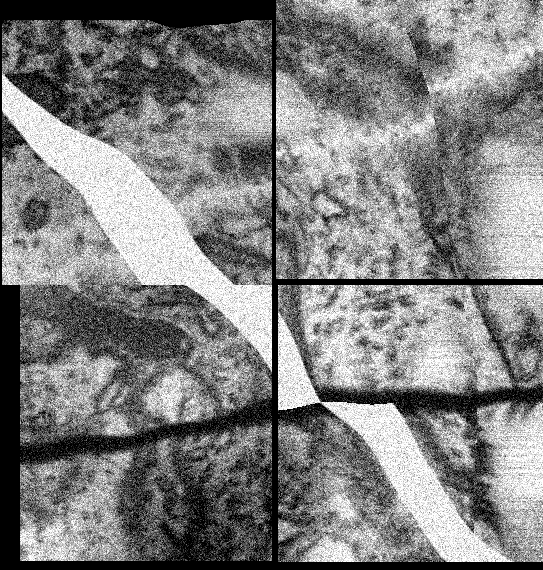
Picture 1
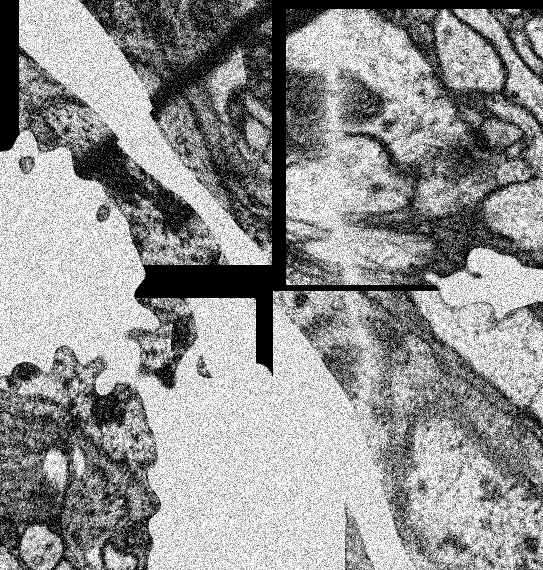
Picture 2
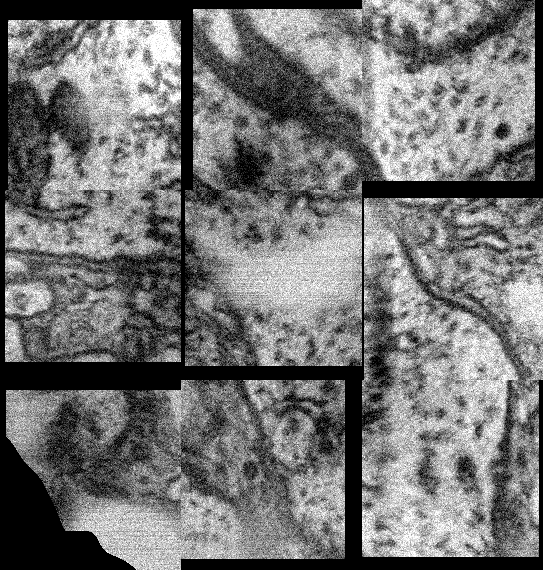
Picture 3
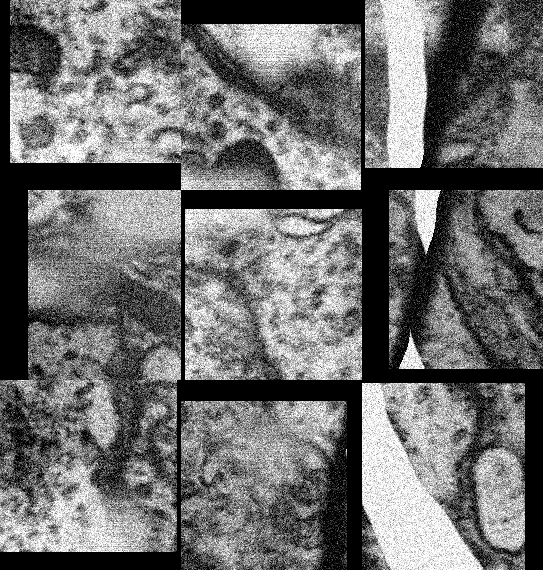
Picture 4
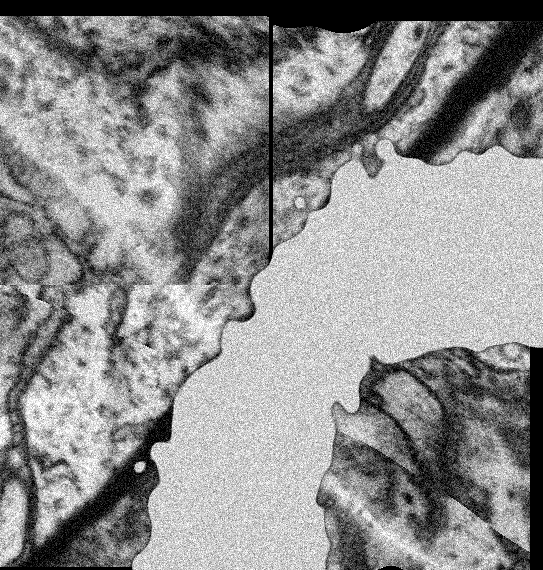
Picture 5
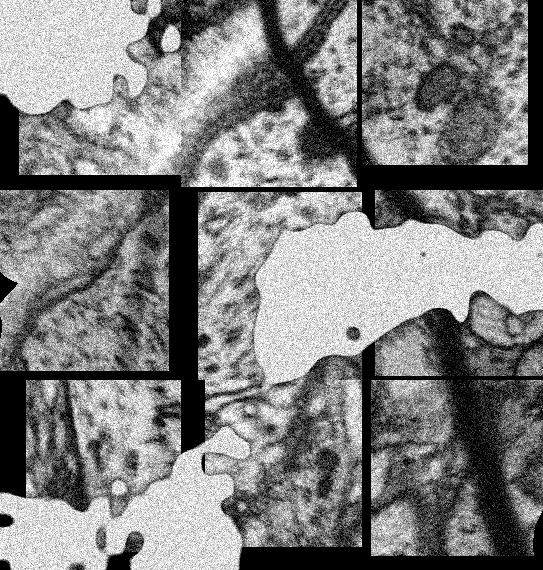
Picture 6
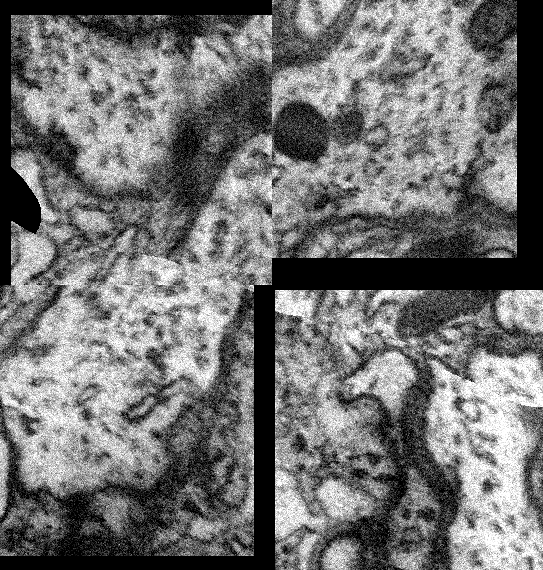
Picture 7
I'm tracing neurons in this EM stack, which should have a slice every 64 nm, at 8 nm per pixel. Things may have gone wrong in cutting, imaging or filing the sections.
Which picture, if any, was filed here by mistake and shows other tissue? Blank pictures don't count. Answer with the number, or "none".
2

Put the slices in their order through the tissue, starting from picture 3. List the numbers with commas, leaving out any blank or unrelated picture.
3, 6, 5, 7, 4, 1

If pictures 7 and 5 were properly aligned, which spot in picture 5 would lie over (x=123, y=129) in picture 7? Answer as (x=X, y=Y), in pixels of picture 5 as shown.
(x=114, y=147)

